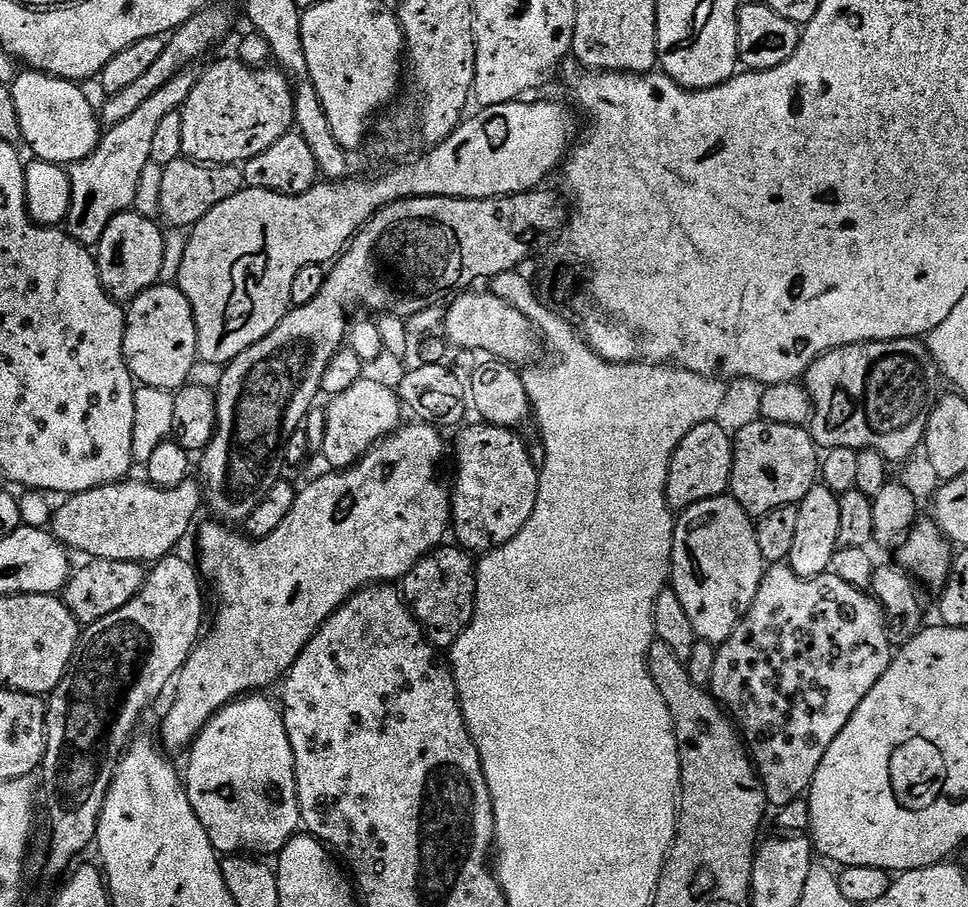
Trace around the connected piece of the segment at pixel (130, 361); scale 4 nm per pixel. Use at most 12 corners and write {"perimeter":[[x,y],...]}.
{"perimeter":[[175,283],[127,305],[133,381],[175,393],[198,364],[194,310]]}

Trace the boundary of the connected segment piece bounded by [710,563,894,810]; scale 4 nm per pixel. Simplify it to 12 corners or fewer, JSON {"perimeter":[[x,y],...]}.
{"perimeter":[[765,567],[710,691],[773,809],[894,647],[867,591]]}

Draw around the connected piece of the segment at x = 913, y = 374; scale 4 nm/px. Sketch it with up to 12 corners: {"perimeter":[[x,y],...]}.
{"perimeter":[[865,340],[806,373],[817,449],[924,443],[927,343]]}

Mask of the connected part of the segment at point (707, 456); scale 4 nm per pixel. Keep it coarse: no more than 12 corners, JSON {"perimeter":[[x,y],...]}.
{"perimeter":[[716,420],[678,442],[666,478],[673,510],[723,496],[734,462]]}

